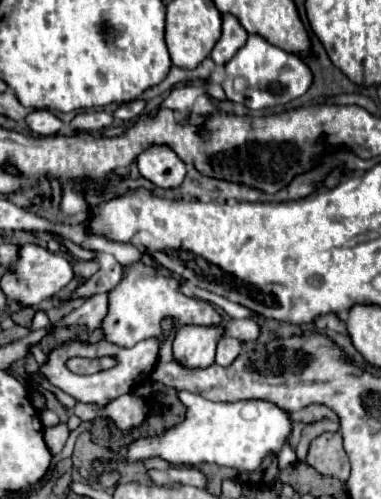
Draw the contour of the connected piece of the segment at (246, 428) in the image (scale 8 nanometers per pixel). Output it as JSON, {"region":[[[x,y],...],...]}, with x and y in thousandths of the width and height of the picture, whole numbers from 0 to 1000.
{"region":[[[470,786],[470,802],[486,810],[486,842],[438,858],[423,870],[407,874],[370,874],[328,894],[328,922],[333,926],[381,926],[391,918],[423,918],[454,934],[512,934],[528,926],[554,926],[596,938],[617,938],[627,946],[669,946],[696,914],[732,910],[738,898],[753,890],[753,878],[769,866],[764,830],[727,818],[711,806],[696,802],[622,802],[622,806],[554,806],[522,790],[501,786]]]}

